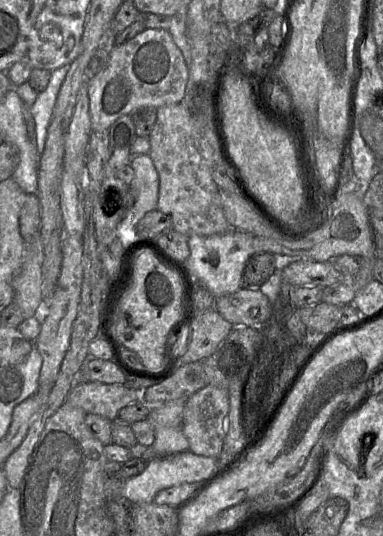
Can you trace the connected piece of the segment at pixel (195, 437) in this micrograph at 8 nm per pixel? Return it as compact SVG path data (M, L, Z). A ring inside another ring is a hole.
M206 385L185 402L182 431L189 443L189 450L196 455L217 458L223 448L226 419L229 411L229 395L226 388Z

